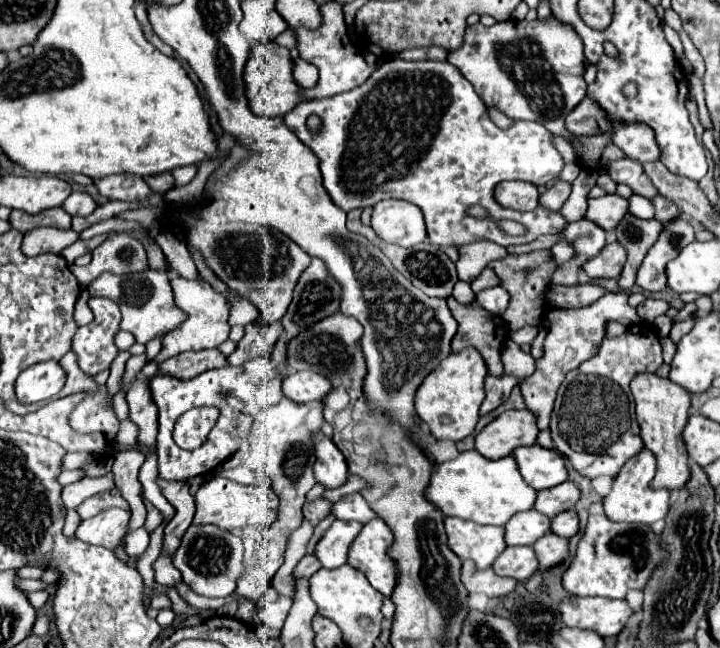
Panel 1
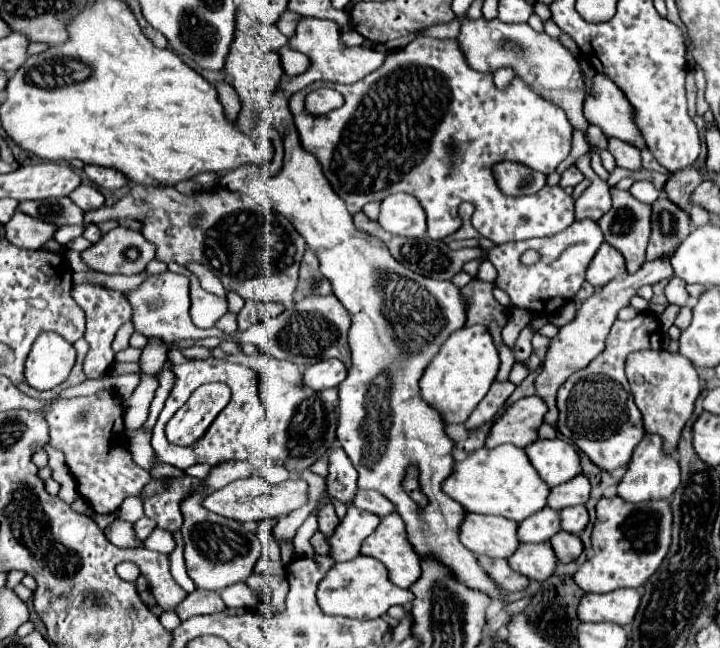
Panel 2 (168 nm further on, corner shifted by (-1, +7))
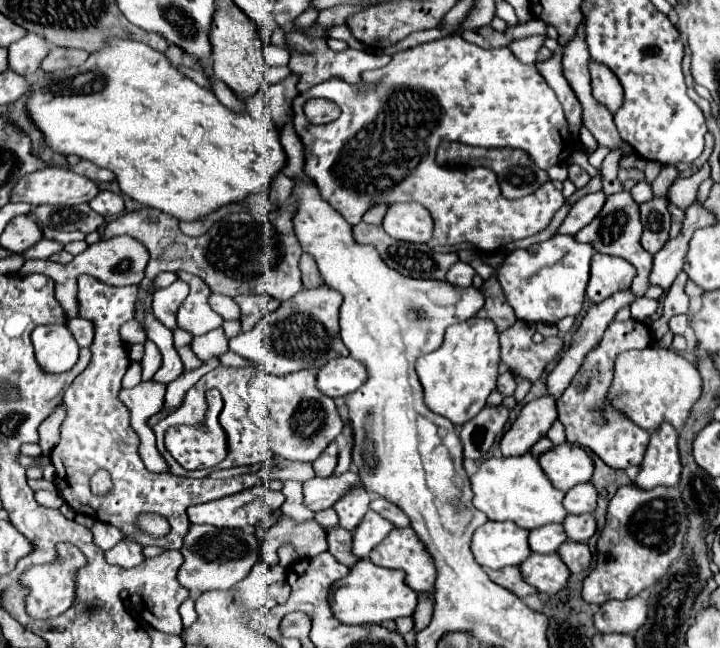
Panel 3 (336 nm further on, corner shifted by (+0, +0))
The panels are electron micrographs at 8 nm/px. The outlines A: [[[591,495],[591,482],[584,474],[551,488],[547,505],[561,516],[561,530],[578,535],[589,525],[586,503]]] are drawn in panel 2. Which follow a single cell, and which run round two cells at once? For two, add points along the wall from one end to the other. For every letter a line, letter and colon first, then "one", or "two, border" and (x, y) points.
A: two, border (585, 505), (570, 505), (558, 510)

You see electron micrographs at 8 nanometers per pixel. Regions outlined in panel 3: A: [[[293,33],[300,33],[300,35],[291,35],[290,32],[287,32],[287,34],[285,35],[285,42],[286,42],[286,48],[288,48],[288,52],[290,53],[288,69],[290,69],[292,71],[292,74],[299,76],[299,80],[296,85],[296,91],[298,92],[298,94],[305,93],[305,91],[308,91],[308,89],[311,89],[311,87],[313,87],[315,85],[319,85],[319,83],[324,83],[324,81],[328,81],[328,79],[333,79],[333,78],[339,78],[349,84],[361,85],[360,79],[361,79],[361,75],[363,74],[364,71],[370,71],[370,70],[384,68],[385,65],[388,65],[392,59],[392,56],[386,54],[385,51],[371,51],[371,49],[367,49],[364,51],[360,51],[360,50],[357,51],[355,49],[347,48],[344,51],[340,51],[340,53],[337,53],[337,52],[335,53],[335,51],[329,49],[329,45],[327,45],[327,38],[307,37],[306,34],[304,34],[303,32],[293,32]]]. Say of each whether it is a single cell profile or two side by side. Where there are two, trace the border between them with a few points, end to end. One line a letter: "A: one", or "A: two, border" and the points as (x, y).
A: one

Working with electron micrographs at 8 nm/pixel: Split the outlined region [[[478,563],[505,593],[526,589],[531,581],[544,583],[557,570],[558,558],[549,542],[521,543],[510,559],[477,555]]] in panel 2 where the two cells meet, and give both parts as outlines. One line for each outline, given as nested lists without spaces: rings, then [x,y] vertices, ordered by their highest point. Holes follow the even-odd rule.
[[[549,542],[521,543],[508,559],[508,565],[530,581],[544,583],[557,570],[558,558]]]
[[[477,555],[478,563],[490,575],[505,593],[514,593],[526,589],[531,581],[508,565],[508,559],[495,559],[487,555]]]

